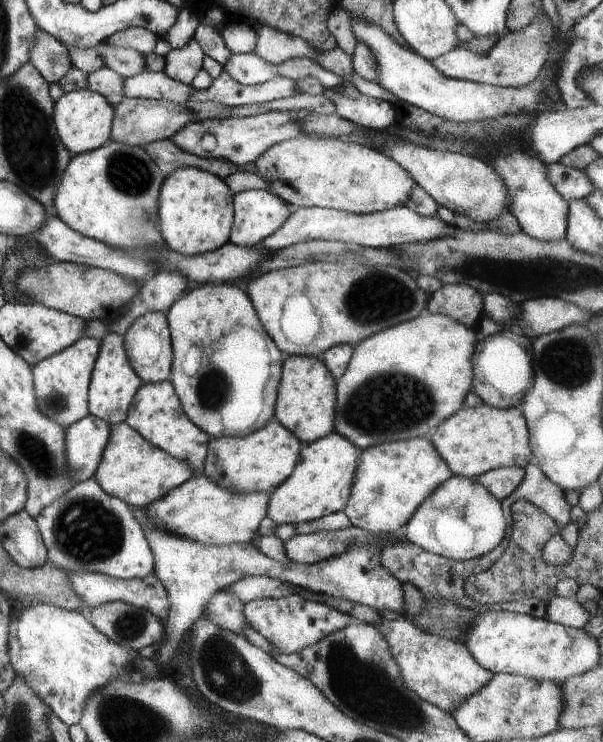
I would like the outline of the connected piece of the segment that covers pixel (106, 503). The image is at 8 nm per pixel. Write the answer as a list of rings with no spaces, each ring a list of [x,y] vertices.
[[[94,478],[60,494],[52,504],[44,506],[36,520],[48,550],[47,562],[64,572],[107,574],[119,579],[144,578],[155,572],[150,545],[132,514],[132,506],[108,494]]]

